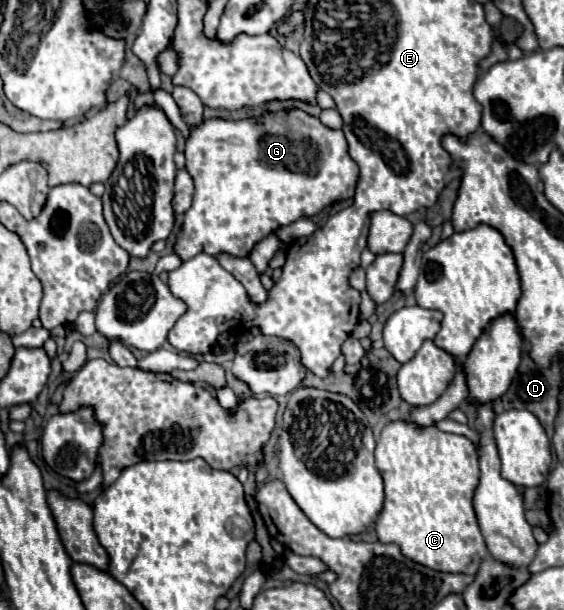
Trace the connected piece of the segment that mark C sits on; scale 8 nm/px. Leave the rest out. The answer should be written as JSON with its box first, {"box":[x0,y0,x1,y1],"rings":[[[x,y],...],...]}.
{"box":[376,420,488,574],"rings":[[[396,420],[384,426],[382,436],[376,442],[376,468],[384,478],[386,496],[382,512],[376,520],[378,540],[400,546],[400,552],[406,558],[412,558],[412,562],[430,570],[476,574],[482,560],[488,558],[488,550],[472,508],[472,496],[480,478],[476,446],[468,438],[442,432],[436,426],[418,430],[412,424]]]}

